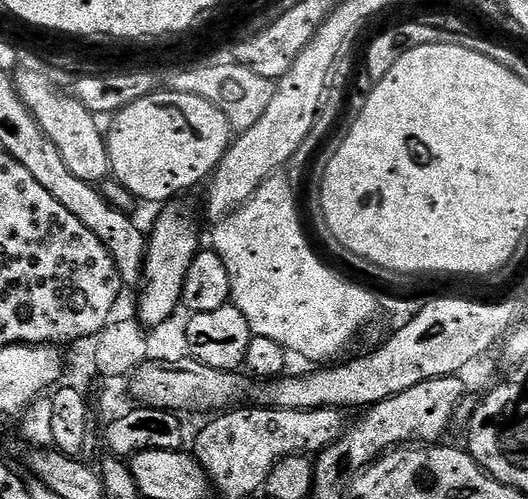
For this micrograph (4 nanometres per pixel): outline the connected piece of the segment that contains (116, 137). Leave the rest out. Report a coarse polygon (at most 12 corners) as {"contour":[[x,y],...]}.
{"contour":[[157,90],[115,113],[110,172],[137,201],[211,177],[233,139],[206,98]]}

